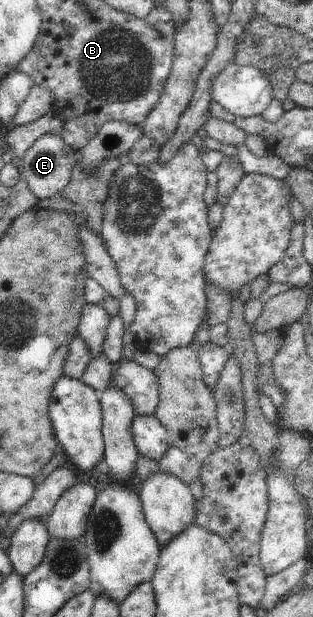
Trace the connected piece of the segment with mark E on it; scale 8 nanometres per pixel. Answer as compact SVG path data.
M47 133L37 139L34 144L25 151L22 158L24 166L21 177L26 180L28 187L38 199L48 199L56 193L60 193L70 183L73 167L79 163L79 154L76 153L61 135Z

